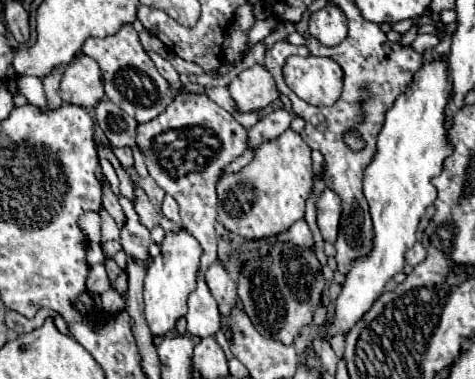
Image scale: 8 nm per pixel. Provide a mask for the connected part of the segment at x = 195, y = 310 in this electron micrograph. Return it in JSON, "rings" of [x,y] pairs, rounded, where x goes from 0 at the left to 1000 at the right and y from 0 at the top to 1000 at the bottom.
{"rings":[[[423,715],[415,720],[415,763],[398,778],[398,821],[389,831],[394,868],[411,889],[444,889],[465,868],[457,794],[440,773],[436,747],[423,736]]]}

